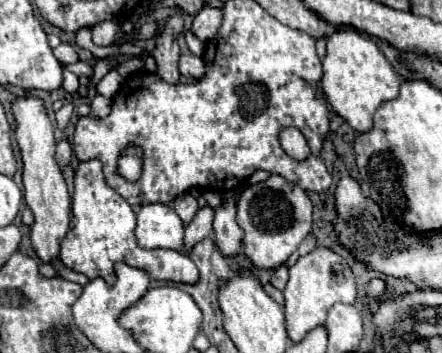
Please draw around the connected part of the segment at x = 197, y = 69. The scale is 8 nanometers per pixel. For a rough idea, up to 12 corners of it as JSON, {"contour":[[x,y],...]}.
{"contour":[[180,55],[178,69],[184,77],[204,75],[204,61]]}

